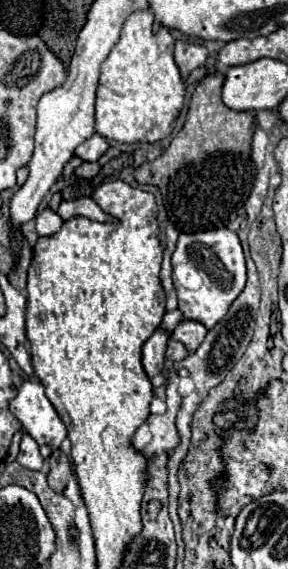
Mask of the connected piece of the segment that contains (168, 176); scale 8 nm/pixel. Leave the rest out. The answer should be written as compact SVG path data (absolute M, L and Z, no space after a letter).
M220 73L208 75L196 87L186 123L172 139L170 147L154 161L136 169L136 183L154 185L162 191L168 219L178 227L178 233L198 233L218 227L228 227L250 193L256 175L250 159L250 141L254 133L254 117L228 109L222 99Z

